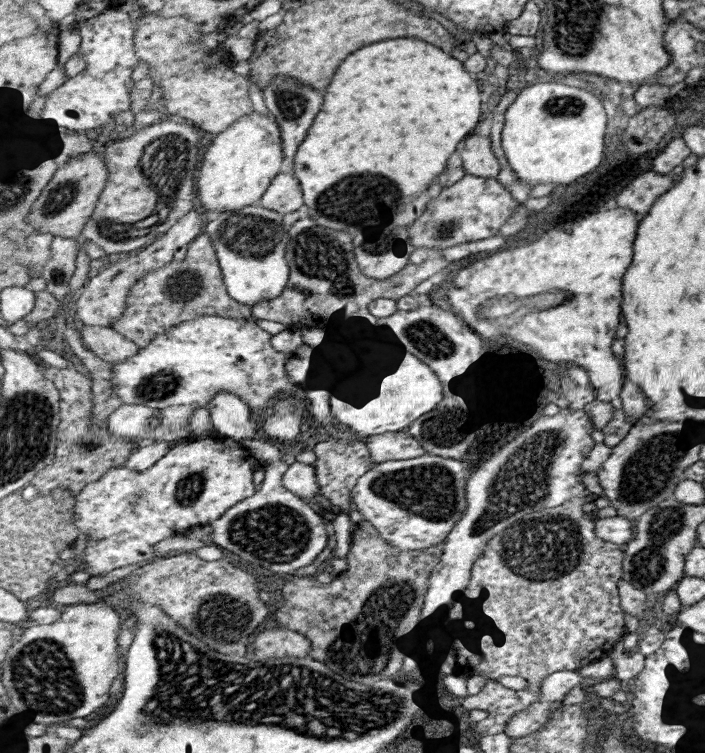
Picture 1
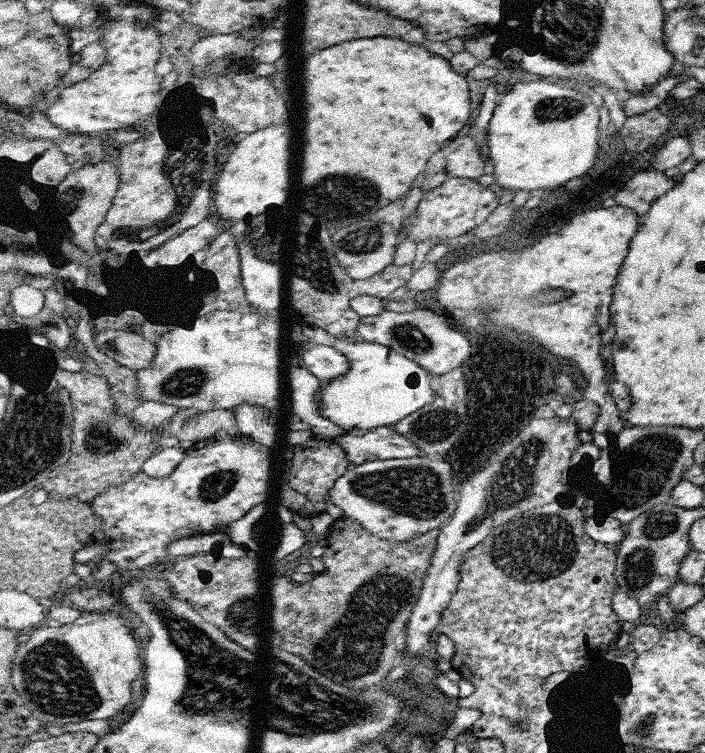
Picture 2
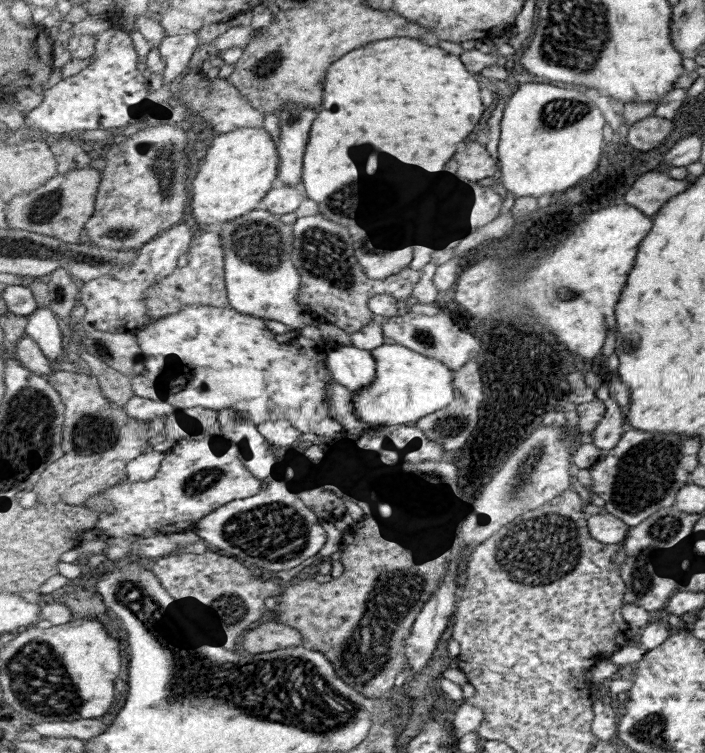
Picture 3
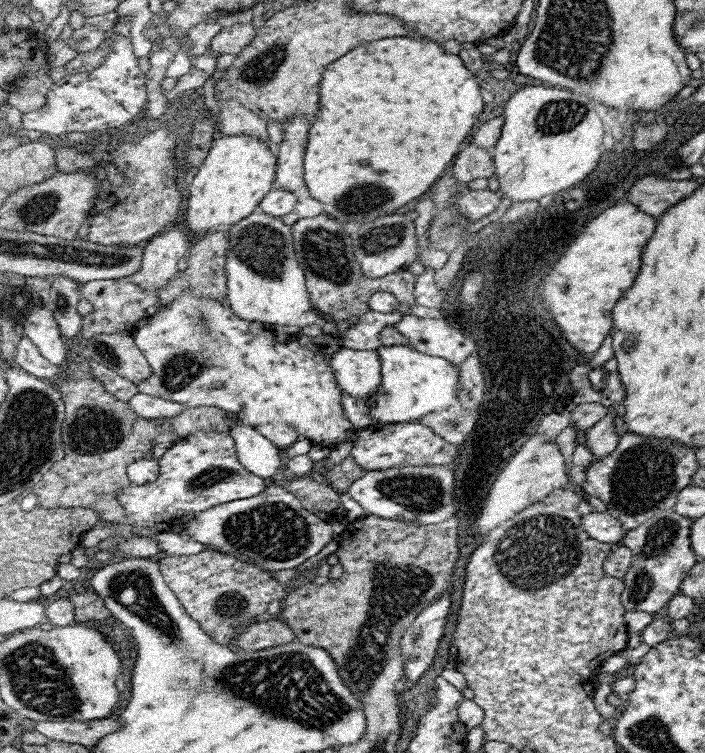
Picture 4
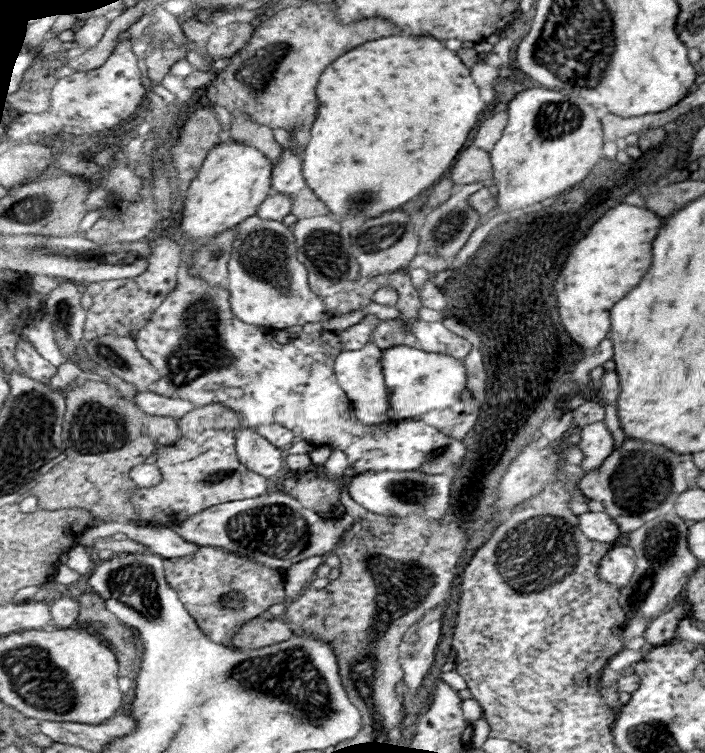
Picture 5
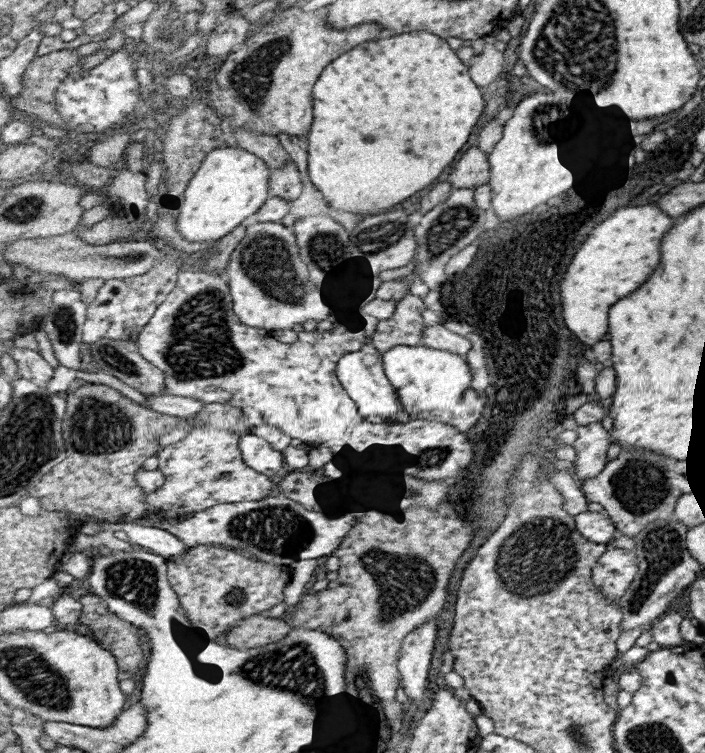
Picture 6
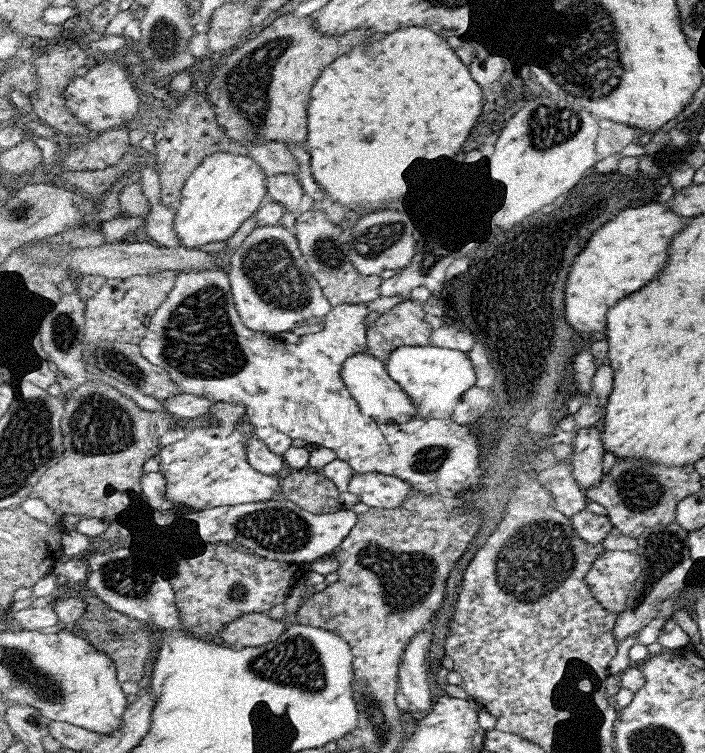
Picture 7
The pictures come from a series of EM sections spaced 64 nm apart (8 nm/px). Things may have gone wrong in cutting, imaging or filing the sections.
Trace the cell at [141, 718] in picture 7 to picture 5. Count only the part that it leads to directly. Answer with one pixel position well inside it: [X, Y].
[97, 738]

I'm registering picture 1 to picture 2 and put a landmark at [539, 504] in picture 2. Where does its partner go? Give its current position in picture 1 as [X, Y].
[546, 504]

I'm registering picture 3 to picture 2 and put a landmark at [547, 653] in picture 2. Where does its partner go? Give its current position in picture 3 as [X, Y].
[553, 653]

